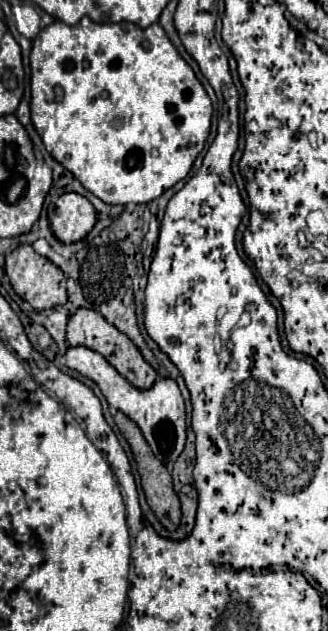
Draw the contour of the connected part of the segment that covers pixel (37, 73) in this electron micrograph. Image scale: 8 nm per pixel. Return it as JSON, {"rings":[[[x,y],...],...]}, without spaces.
{"rings":[[[83,17],[77,25],[67,25],[63,21],[55,21],[47,25],[37,39],[33,39],[33,49],[31,49],[31,121],[41,135],[47,151],[65,167],[69,169],[85,189],[89,189],[95,197],[109,205],[127,205],[127,203],[149,203],[157,199],[163,191],[173,187],[177,181],[181,181],[195,157],[203,151],[205,139],[209,135],[211,127],[211,115],[213,115],[213,105],[209,95],[205,93],[201,81],[193,73],[193,69],[185,63],[185,59],[177,53],[165,31],[161,29],[159,23],[153,23],[149,27],[137,27],[135,23],[123,21],[123,23],[107,23],[99,25],[91,21],[89,17]]]}

